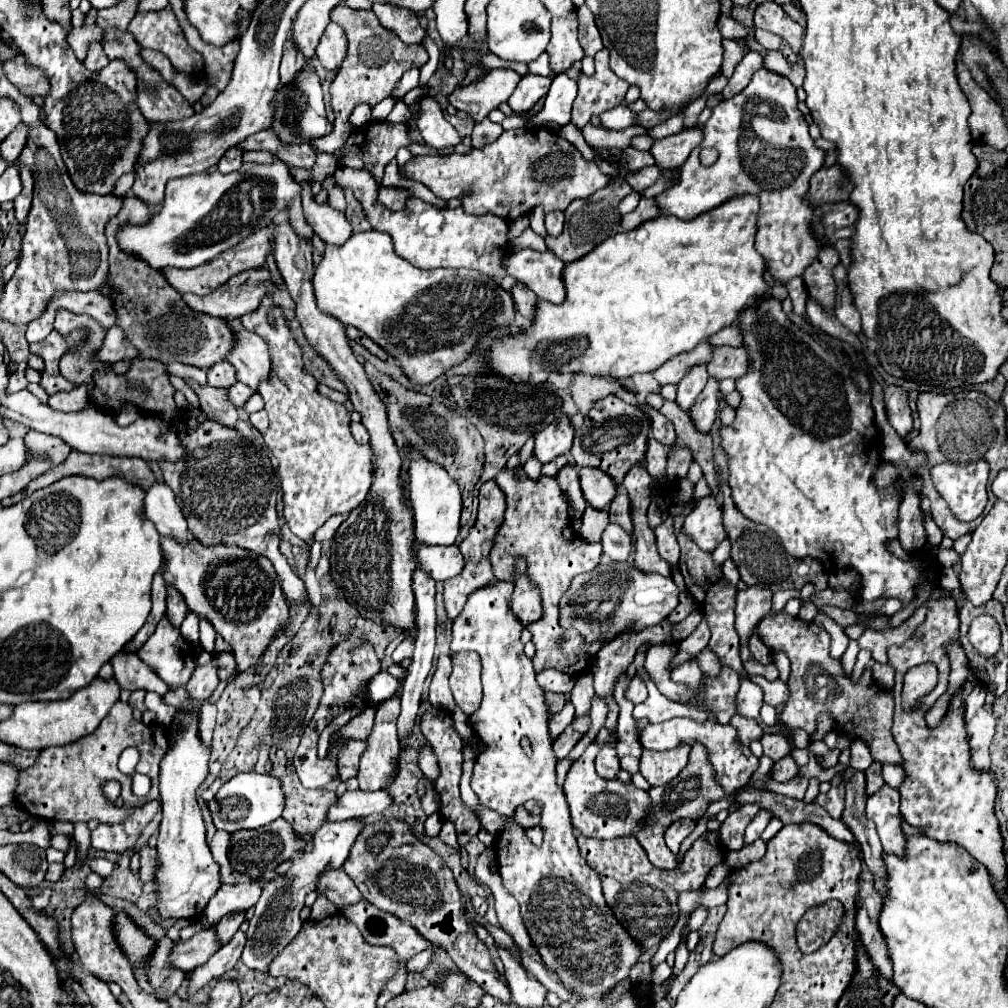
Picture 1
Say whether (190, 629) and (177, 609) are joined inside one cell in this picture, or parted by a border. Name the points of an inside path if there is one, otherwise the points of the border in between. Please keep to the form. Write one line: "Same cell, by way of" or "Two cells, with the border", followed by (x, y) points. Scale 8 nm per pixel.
Two cells, with the border (178, 627), (181, 627), (181, 624), (183, 623), (185, 616), (188, 614), (188, 609)

